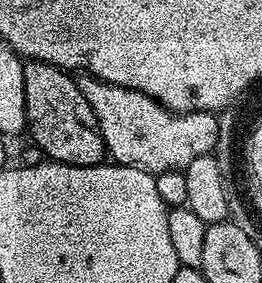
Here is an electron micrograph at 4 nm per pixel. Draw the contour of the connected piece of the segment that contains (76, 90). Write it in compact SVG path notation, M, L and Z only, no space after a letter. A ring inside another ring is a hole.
M40 60L25 61L23 94L26 99L26 130L46 155L43 157L53 163L74 166L92 166L105 159L106 149L96 126L96 115L73 75Z

